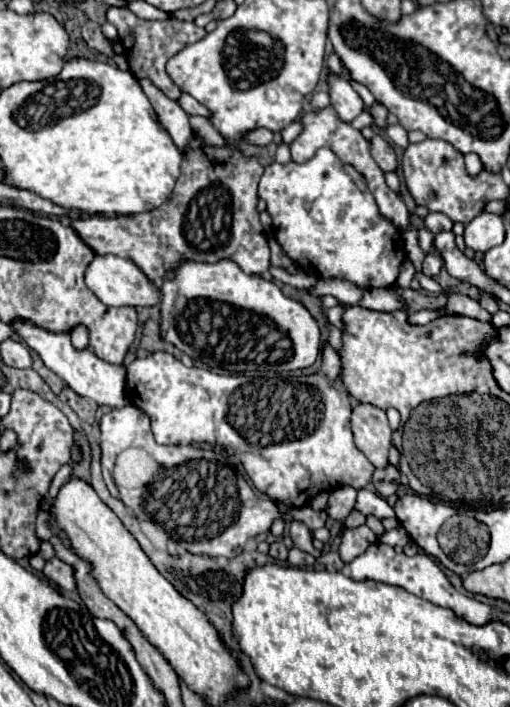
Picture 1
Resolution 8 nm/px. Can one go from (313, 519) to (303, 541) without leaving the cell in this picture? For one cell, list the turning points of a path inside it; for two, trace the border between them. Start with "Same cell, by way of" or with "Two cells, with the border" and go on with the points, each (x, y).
Two cells, with the border (289, 520), (298, 519), (299, 521), (302, 521), (310, 529), (310, 532), (312, 532)

